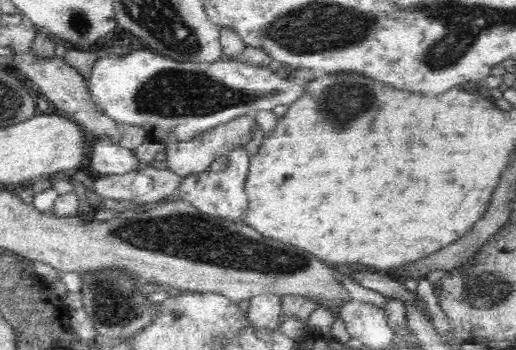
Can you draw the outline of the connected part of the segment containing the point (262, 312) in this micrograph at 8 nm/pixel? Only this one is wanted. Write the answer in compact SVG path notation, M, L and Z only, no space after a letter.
M273 292L250 298L251 310L249 310L248 326L253 327L255 332L261 327L277 329L282 322L281 298L282 296Z

